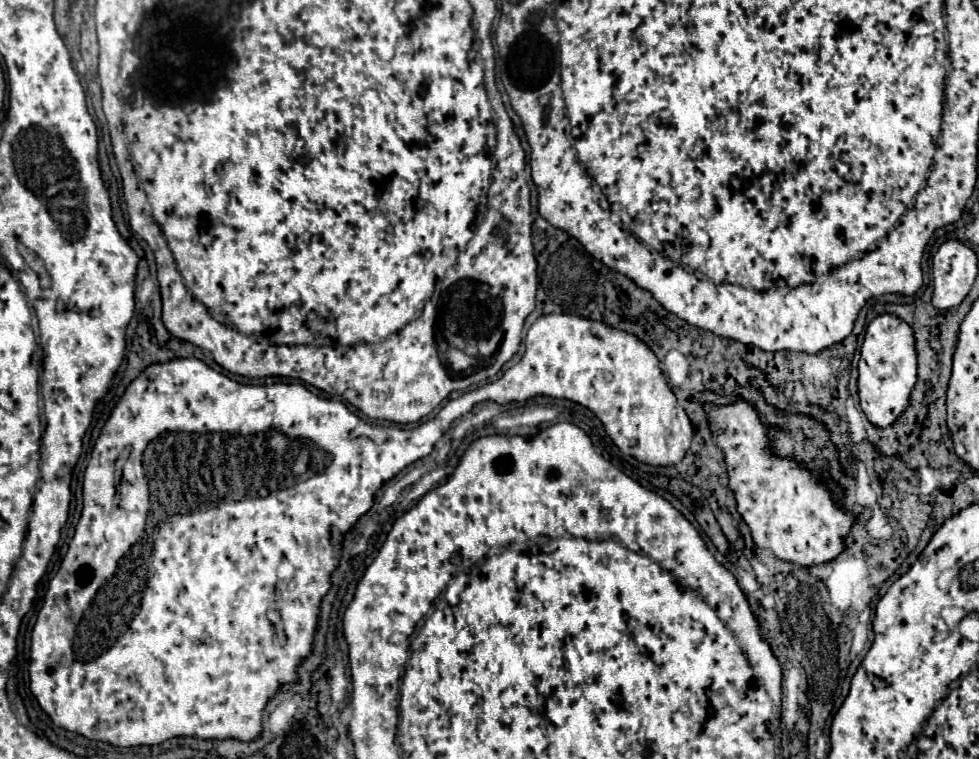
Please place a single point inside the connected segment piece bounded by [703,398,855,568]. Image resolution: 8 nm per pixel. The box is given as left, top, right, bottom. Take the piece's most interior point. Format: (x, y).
(790, 510)

